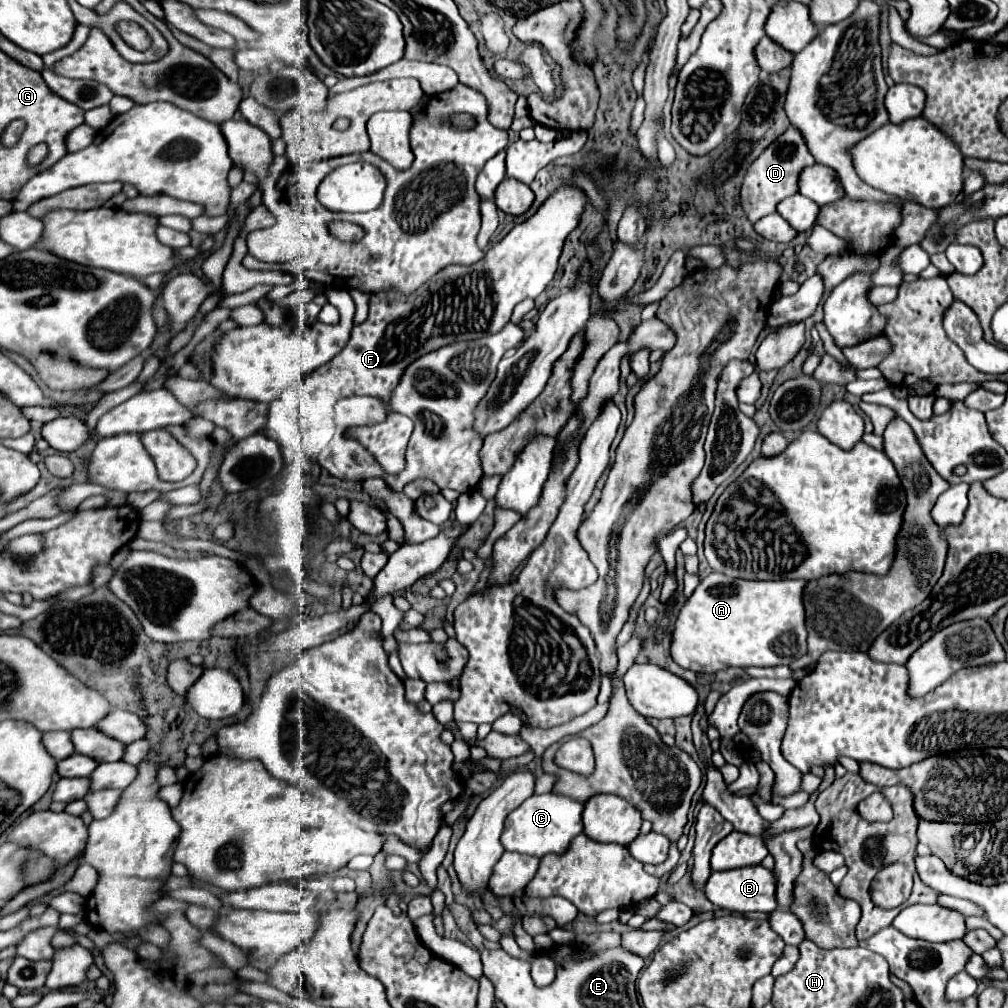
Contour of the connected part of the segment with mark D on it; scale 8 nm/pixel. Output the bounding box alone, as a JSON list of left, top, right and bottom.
[742,127,814,223]

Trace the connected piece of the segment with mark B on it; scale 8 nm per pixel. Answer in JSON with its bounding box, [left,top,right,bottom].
[706,865,776,913]

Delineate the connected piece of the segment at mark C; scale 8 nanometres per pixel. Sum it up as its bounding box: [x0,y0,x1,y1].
[502,791,584,857]

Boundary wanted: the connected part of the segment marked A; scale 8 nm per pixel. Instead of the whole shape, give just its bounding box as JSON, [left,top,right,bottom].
[672,573,806,671]

